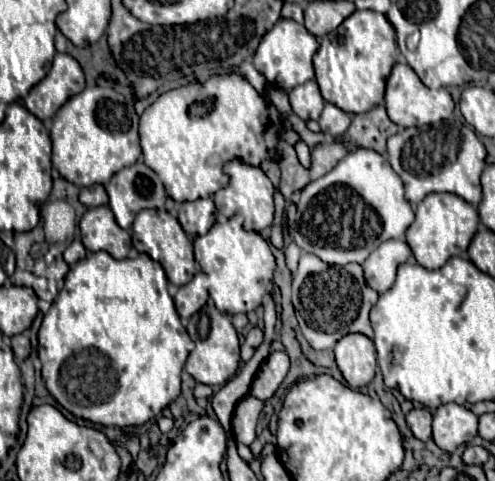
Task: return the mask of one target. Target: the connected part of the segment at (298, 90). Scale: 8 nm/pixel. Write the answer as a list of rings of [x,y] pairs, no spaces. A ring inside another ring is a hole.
[[[310,80],[302,86],[296,86],[290,92],[290,104],[292,104],[294,114],[300,116],[304,122],[318,120],[322,114],[322,108],[324,108],[324,98],[320,96],[318,84],[314,80]]]

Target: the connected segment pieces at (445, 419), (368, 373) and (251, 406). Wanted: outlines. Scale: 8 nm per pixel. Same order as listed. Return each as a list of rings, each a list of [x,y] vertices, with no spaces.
[[[444,404],[434,414],[434,442],[444,452],[456,452],[460,446],[472,442],[478,434],[478,416],[458,404]]]
[[[346,334],[334,346],[336,364],[350,388],[360,388],[372,382],[376,374],[376,348],[364,334]]]
[[[244,396],[238,404],[236,404],[236,410],[234,410],[234,418],[232,418],[232,424],[244,424],[242,428],[242,434],[240,436],[234,436],[236,442],[244,442],[244,444],[250,444],[254,438],[256,438],[256,422],[258,422],[258,416],[264,408],[264,402],[254,398],[254,396]]]

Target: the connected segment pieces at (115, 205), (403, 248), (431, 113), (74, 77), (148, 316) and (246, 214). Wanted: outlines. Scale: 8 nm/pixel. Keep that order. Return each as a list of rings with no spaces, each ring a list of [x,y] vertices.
[[[142,160],[114,174],[106,184],[106,192],[110,196],[110,210],[114,212],[118,226],[124,230],[130,230],[134,216],[140,210],[164,208],[168,198],[158,174],[154,174],[154,170],[150,170]]]
[[[390,240],[378,246],[362,264],[366,284],[384,294],[396,280],[396,268],[412,256],[412,250],[404,240]]]
[[[396,64],[392,68],[392,74],[386,82],[386,112],[390,114],[390,120],[402,128],[410,126],[422,126],[422,124],[436,124],[440,120],[446,120],[454,112],[454,102],[446,88],[426,88],[416,72],[408,64]]]
[[[56,54],[48,76],[38,82],[26,96],[26,108],[38,118],[46,120],[74,94],[84,90],[84,72],[70,54]]]
[[[94,252],[70,268],[66,282],[59,291],[58,298],[52,302],[50,309],[46,312],[42,326],[40,326],[40,332],[38,332],[38,356],[42,362],[42,378],[46,382],[48,392],[58,400],[58,404],[62,408],[66,408],[74,416],[90,420],[94,424],[124,428],[124,426],[146,424],[148,420],[156,418],[172,400],[176,400],[180,396],[180,374],[182,374],[182,368],[186,364],[190,350],[194,350],[194,342],[190,340],[186,328],[180,322],[180,316],[168,291],[168,284],[169,281],[163,267],[160,263],[152,261],[148,254],[140,254],[134,260],[130,260],[130,258],[116,260],[106,252]]]
[[[240,160],[228,162],[224,166],[224,172],[230,176],[230,184],[216,194],[216,208],[224,214],[224,208],[228,206],[226,202],[232,202],[232,210],[244,218],[244,228],[246,230],[262,232],[264,228],[268,228],[272,224],[272,216],[274,216],[274,186],[266,178],[266,174],[260,168],[248,166]]]

